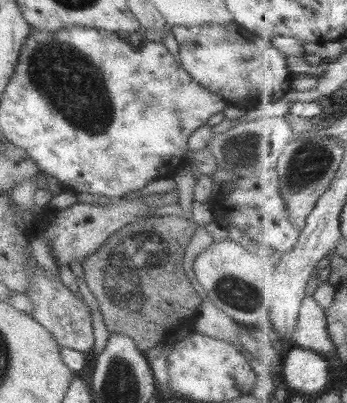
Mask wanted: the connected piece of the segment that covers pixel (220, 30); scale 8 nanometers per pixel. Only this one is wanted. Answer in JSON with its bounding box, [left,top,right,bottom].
[171,22,296,113]

